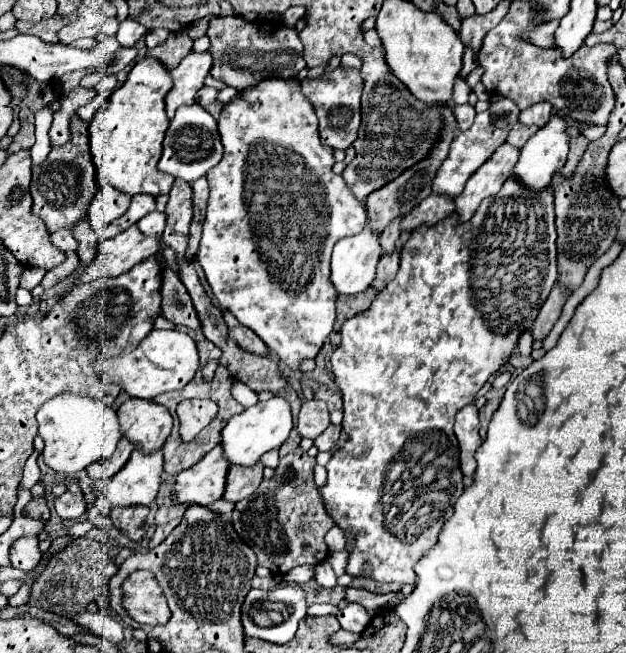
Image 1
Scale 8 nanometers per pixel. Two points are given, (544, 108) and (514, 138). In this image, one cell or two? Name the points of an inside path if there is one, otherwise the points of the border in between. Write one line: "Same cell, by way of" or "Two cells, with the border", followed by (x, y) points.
Two cells, with the border (518, 122), (526, 126), (536, 125), (540, 128)

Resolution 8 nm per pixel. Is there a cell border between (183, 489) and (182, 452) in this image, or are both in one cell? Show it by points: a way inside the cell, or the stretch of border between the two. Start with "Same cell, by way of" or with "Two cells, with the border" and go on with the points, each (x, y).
Two cells, with the border (177, 474), (201, 461), (205, 455), (208, 455), (217, 445), (220, 445)

